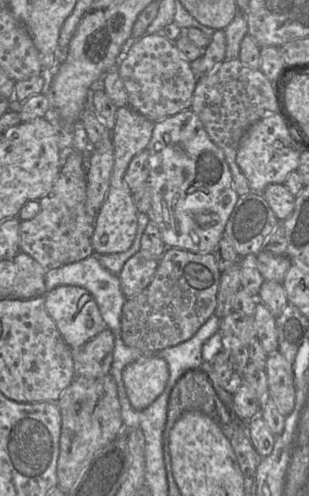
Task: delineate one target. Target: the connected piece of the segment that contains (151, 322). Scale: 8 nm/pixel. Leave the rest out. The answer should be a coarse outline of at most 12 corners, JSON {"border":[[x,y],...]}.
{"border":[[167,248],[123,305],[125,345],[154,354],[215,313],[213,253]]}

